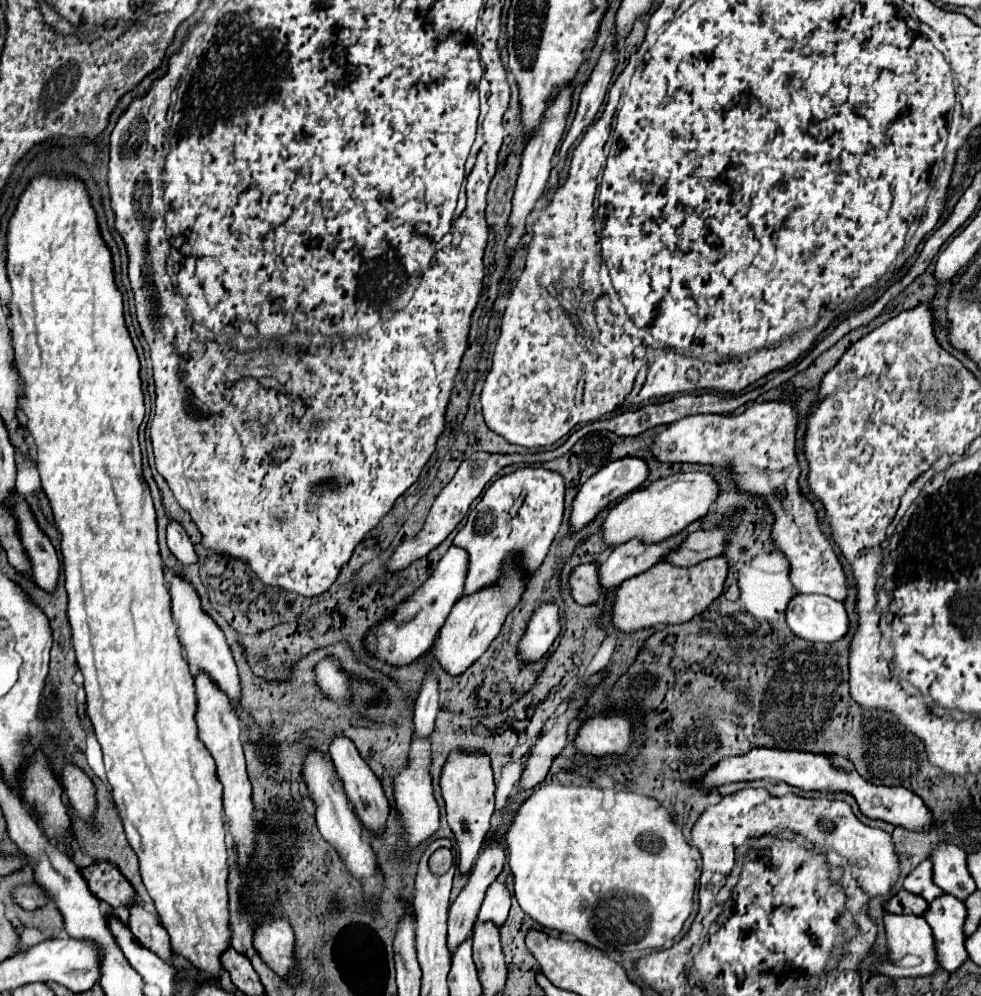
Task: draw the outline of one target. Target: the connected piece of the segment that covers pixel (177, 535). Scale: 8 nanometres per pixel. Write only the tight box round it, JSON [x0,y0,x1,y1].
[166,521,196,565]

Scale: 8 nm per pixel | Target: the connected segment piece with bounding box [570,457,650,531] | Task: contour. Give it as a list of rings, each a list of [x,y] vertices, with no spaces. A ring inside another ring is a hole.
[[[624,457],[620,461],[612,461],[610,465],[606,465],[604,469],[600,469],[596,475],[592,475],[582,487],[580,487],[580,493],[576,495],[574,499],[574,505],[572,505],[572,515],[570,515],[570,529],[572,531],[578,531],[582,529],[584,525],[588,525],[594,515],[604,509],[610,501],[614,499],[620,499],[628,493],[632,493],[634,489],[638,489],[646,479],[648,479],[648,463],[640,457]]]

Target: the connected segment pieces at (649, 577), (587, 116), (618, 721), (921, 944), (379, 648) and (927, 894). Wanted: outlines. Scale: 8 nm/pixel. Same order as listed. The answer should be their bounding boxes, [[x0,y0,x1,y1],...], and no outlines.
[[610,557,728,633],[548,45,616,189],[576,717,632,755],[876,913,940,979],[368,545,468,665],[904,859,944,903]]

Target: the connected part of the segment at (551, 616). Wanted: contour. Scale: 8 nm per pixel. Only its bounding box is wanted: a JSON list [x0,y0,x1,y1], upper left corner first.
[520,605,560,661]

